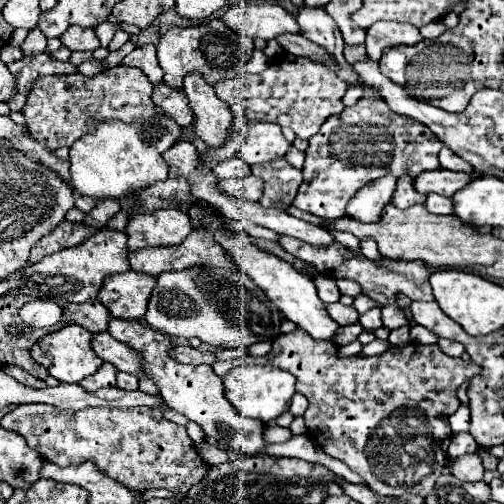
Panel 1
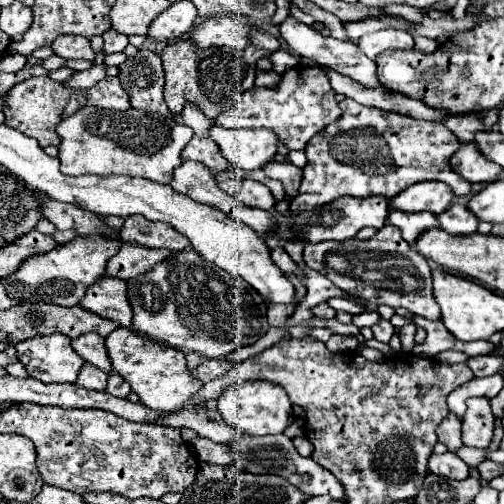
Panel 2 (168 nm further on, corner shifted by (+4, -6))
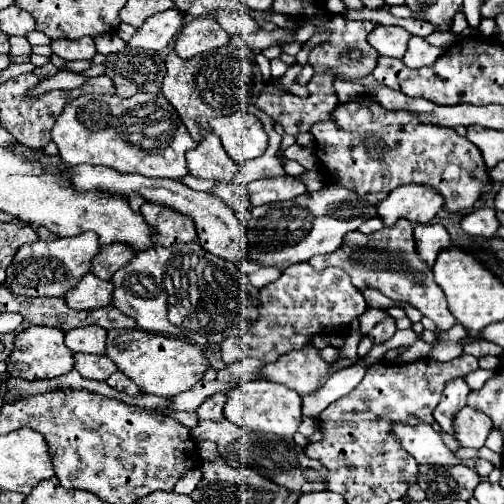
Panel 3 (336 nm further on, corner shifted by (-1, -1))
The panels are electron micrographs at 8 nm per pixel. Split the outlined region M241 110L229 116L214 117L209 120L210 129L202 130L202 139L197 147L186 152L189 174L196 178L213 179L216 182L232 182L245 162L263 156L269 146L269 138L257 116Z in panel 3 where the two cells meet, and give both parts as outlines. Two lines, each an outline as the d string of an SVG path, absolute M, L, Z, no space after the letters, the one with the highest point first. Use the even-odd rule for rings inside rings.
M247 111L214 117L208 122L210 130L221 139L226 154L240 166L263 156L269 146L269 138L261 120Z
M210 129L202 130L202 139L196 148L186 152L186 161L189 174L216 182L232 182L240 169L240 164L226 154L219 136Z

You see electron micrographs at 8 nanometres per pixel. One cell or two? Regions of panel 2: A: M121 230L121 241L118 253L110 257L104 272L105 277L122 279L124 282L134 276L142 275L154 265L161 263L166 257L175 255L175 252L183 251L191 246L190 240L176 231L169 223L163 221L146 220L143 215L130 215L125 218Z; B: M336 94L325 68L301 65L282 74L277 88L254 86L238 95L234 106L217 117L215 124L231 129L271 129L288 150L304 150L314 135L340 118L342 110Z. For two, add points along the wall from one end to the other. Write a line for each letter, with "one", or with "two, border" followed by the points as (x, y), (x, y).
A: two, border (123, 242), (165, 248), (174, 252)
B: one

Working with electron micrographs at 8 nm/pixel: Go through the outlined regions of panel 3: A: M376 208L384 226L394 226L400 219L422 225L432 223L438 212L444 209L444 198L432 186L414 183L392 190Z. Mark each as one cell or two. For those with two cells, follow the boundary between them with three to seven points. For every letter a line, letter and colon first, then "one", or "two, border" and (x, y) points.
A: one

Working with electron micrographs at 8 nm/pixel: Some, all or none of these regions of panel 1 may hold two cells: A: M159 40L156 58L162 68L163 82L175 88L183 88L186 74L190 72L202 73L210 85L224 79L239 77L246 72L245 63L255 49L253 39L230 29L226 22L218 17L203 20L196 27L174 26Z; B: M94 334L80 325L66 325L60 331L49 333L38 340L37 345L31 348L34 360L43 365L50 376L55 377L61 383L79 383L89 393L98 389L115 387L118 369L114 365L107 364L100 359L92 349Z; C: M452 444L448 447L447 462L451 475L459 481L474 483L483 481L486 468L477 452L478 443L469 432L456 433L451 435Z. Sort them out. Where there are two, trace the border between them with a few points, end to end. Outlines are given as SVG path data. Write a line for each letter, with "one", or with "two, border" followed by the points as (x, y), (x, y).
A: one
B: two, border (104, 361), (95, 372), (78, 382)
C: two, border (477, 453), (467, 453), (459, 456), (449, 465)

